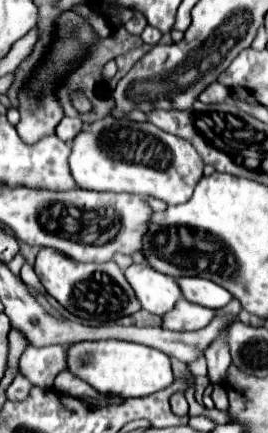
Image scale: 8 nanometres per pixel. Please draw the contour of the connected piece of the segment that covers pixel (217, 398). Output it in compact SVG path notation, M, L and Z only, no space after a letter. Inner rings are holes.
M215 386L215 390L213 390L211 398L213 398L213 402L215 402L215 406L217 406L219 410L227 410L227 408L229 408L227 392L225 392L225 388L223 388L223 386Z

